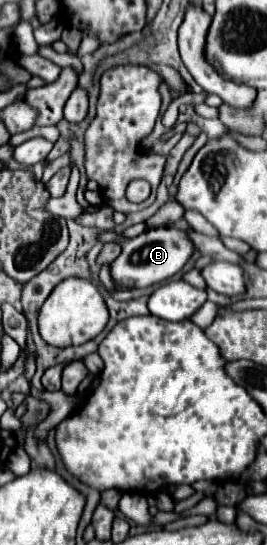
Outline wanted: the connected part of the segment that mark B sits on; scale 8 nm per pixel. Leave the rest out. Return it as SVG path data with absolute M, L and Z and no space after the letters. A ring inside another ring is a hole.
M150 228L136 238L124 240L120 256L110 264L110 276L124 288L148 288L178 274L192 258L192 240L186 230Z

